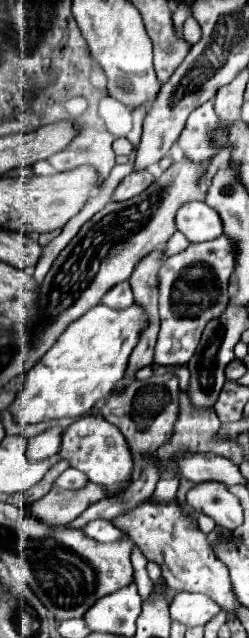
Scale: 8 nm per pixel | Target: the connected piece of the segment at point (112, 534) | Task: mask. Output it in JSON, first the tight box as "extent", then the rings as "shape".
{"extent":[82,519,124,543],"shape":[[[98,519],[90,521],[82,531],[86,533],[86,537],[90,537],[90,539],[94,539],[98,543],[110,543],[110,541],[118,541],[118,539],[124,537],[122,531],[112,527],[110,521],[102,521],[102,519],[100,521]]]}

